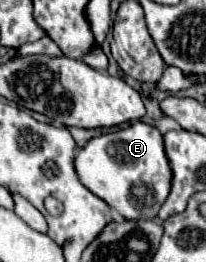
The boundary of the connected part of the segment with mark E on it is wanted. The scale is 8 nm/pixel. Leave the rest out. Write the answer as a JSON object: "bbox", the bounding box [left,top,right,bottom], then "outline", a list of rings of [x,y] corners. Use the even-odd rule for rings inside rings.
{"bbox":[74,121,172,221],"outline":[[[142,121],[94,137],[78,151],[74,165],[82,185],[128,221],[154,219],[172,187],[172,169],[164,151],[162,133]]]}

